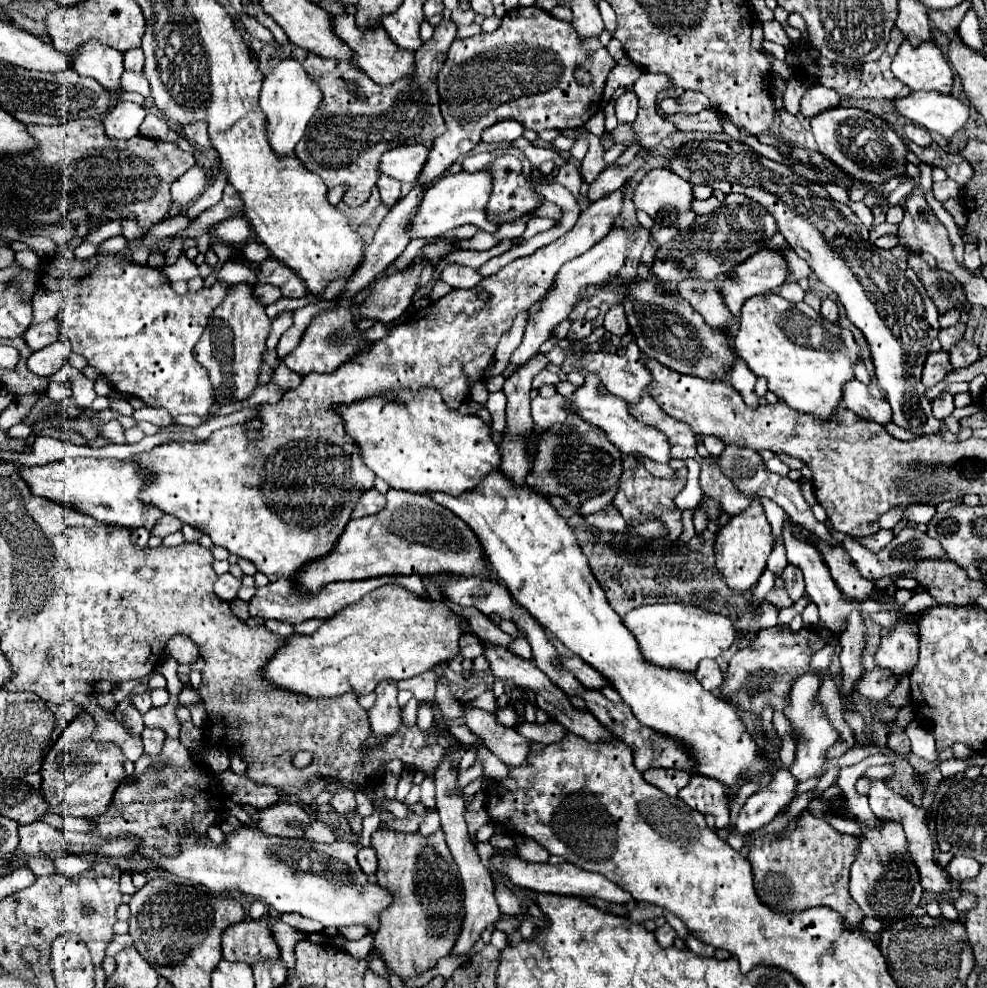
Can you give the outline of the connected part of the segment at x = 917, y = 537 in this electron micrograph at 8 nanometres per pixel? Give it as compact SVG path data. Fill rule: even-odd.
M904 527L880 553L868 551L864 545L860 545L854 539L846 539L844 541L844 551L852 557L852 561L858 567L858 571L868 581L876 581L880 577L898 577L898 575L914 569L914 565L920 559L924 559L924 557L930 557L930 559L946 559L946 553L942 553L942 545L938 545L938 541L934 541L932 537L928 537L924 531L918 531L916 527Z

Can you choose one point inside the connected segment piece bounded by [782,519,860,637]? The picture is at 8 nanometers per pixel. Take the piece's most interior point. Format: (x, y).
(834, 609)

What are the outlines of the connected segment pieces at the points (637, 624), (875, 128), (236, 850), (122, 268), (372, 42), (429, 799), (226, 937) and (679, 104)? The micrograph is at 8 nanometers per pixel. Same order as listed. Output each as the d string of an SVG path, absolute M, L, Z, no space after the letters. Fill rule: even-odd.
M656 603L636 607L626 613L624 625L636 637L640 653L646 661L678 671L694 671L706 657L716 659L738 637L728 617L682 603Z
M838 107L812 117L810 125L818 143L818 151L822 151L824 157L830 157L830 161L834 161L834 165L838 165L848 177L854 177L854 181L880 185L894 177L906 175L908 147L878 115L856 107Z
M240 827L238 831L226 835L226 843L224 843L222 847L214 845L210 839L196 839L194 835L182 837L182 839L180 839L180 855L176 855L176 857L162 857L162 859L156 861L156 865L158 865L160 869L164 869L166 873L172 873L172 875L182 877L182 879L190 879L192 883L200 883L200 885L208 887L208 889L214 891L214 893L234 893L234 891L238 891L238 893L252 895L254 899L258 899L258 901L262 901L262 903L274 907L278 913L292 913L292 911L294 911L294 913L300 913L300 915L304 915L304 917L310 917L310 919L320 921L324 927L336 927L336 929L342 929L342 927L348 927L348 925L364 925L364 927L368 927L368 933L376 933L376 931L378 931L378 925L380 925L380 911L386 909L386 907L390 905L392 895L390 895L390 891L388 891L386 887L382 887L382 885L378 885L378 883L370 883L368 877L366 877L366 873L362 873L362 869L360 869L360 865L358 865L358 861L356 861L358 849L360 849L360 847L354 845L354 843L350 843L350 841L334 841L334 843L326 845L326 843L312 843L312 841L306 841L306 839L282 839L282 837L272 837L272 835L266 835L266 833L258 833L256 829L250 829L250 827Z
M94 255L86 261L42 259L40 281L44 289L58 289L64 293L64 305L58 315L60 339L68 339L72 351L80 353L92 367L100 369L116 391L120 389L120 393L136 395L146 405L164 407L172 417L182 413L208 413L210 403L214 401L214 389L210 385L206 369L194 359L192 349L204 333L204 319L208 319L214 307L222 303L228 291L226 283L214 283L208 289L202 287L192 295L178 295L172 291L162 271L138 267L118 255Z
M350 7L344 15L340 17L334 17L334 31L336 35L354 51L354 59L356 63L364 69L364 73L378 85L382 87L388 87L388 85L394 85L396 81L400 79L406 79L406 77L414 77L414 69L416 69L416 63L414 63L414 53L406 51L406 49L400 49L398 45L394 45L388 37L386 31L382 31L380 27L378 29L368 29L368 31L360 31L356 27L356 21L354 21L354 7Z
M426 778L420 785L421 795L420 801L424 804L427 809L436 807L436 790L435 783L432 778Z
M244 919L238 925L230 925L222 933L222 953L226 961L242 961L248 965L254 965L264 959L278 959L280 951L278 945L264 921L254 921L254 919Z
M686 91L682 97L678 99L664 99L660 103L660 109L667 114L684 113L684 115L694 115L698 113L702 107L708 107L710 101L706 95L696 93L696 91Z

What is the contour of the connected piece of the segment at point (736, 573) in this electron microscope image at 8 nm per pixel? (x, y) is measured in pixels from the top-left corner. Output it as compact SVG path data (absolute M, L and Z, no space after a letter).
M752 501L748 509L744 509L740 515L730 517L730 523L720 529L714 545L716 555L716 569L724 577L726 585L736 593L746 593L756 587L760 575L766 571L766 561L772 551L772 527L768 519L764 517L760 501Z

